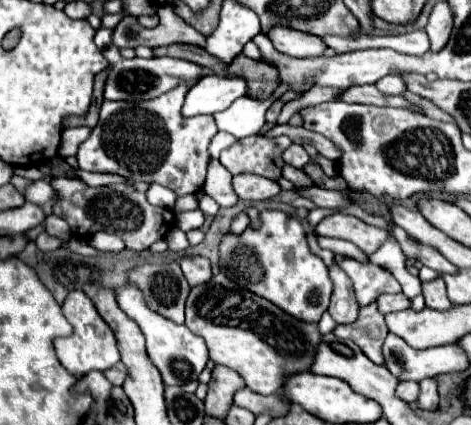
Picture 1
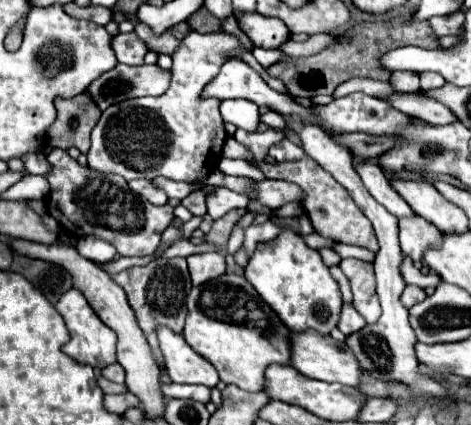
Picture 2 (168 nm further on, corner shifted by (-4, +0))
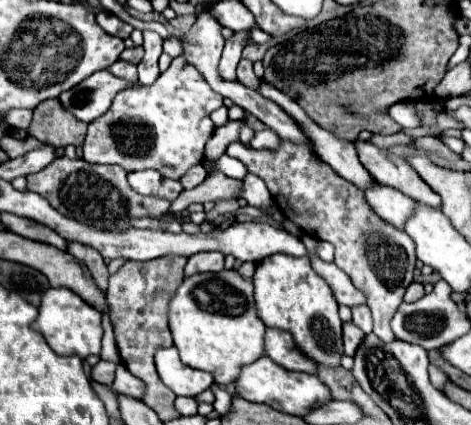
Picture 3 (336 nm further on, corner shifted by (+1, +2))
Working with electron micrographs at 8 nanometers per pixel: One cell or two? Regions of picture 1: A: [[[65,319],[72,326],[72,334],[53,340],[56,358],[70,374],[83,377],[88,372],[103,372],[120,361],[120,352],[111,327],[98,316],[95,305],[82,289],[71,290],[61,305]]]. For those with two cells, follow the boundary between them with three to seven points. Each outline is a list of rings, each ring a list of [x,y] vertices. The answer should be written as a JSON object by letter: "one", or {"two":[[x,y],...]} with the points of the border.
{"A":"one"}

